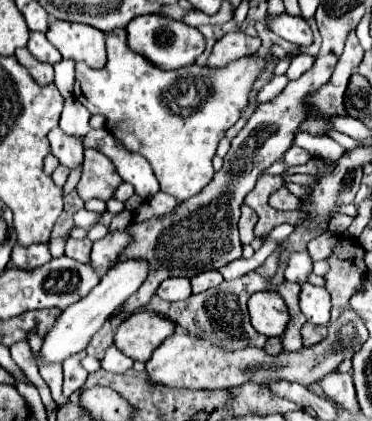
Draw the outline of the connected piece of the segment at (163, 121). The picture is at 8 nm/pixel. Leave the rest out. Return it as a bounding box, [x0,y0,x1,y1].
[73,29,263,201]

